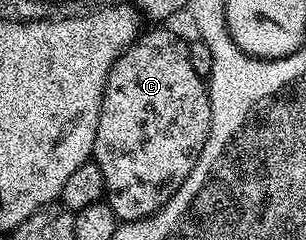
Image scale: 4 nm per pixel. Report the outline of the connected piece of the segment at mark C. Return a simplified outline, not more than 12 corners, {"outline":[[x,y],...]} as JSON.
{"outline":[[188,42],[110,68],[92,158],[121,223],[168,203],[210,136]]}

